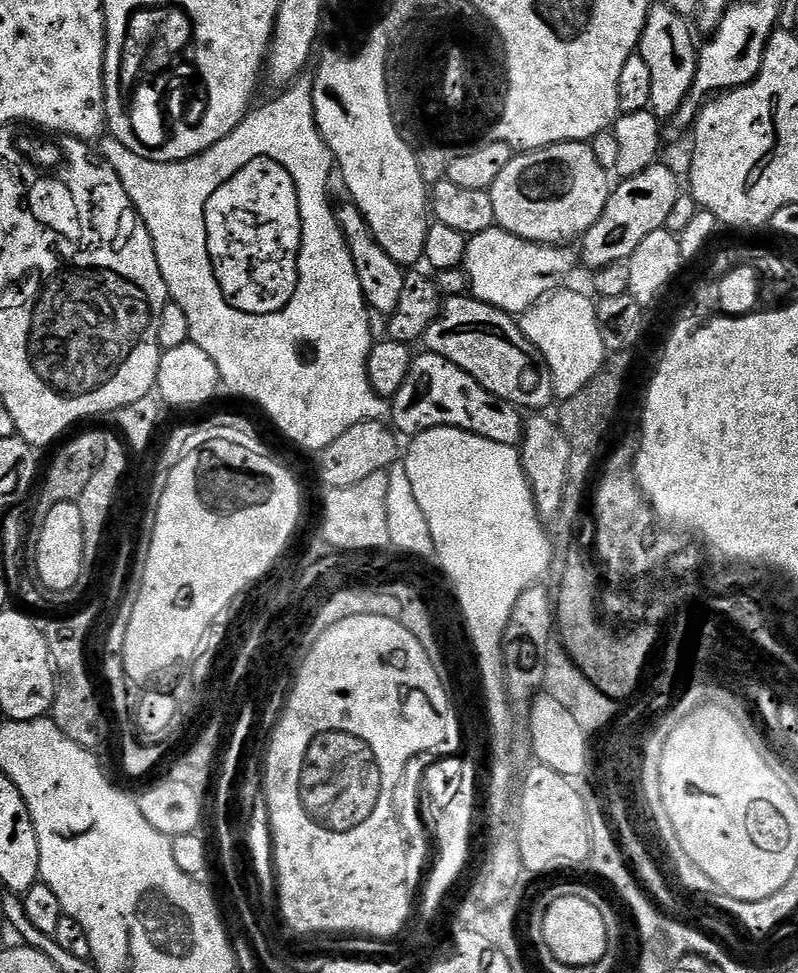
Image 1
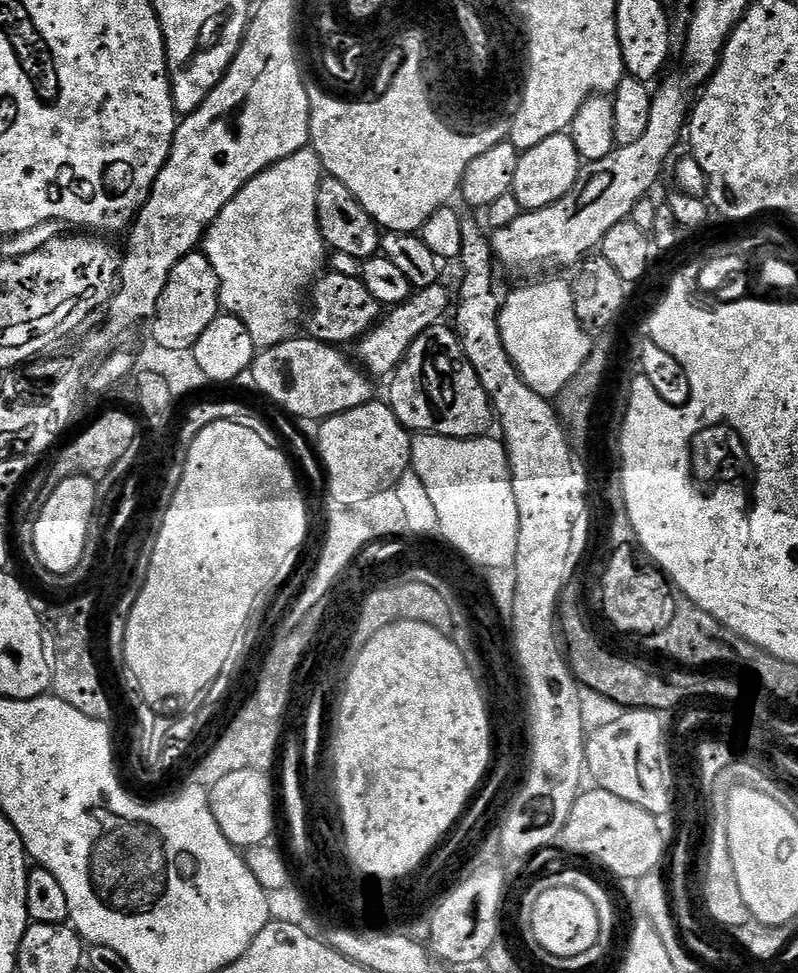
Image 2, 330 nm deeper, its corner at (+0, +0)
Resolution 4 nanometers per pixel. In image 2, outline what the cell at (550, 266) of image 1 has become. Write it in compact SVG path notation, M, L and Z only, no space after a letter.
M439 283L413 291L411 298L405 304L395 305L389 311L392 312L389 316L387 313L372 331L360 337L358 341L360 356L358 355L358 360L373 377L391 377L397 366L404 361L404 356L408 353L414 341L428 328L432 328L445 319L444 311L447 308L449 311L450 302L448 306L448 292L444 287L443 283Z

